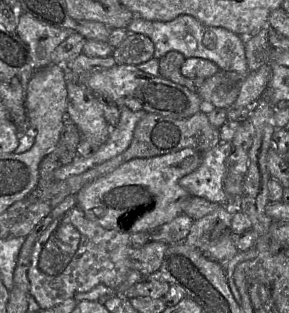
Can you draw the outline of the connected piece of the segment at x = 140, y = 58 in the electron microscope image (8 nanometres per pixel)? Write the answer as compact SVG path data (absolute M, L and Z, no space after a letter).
M129 33L113 49L112 57L118 65L137 66L154 57L154 44L146 35Z

